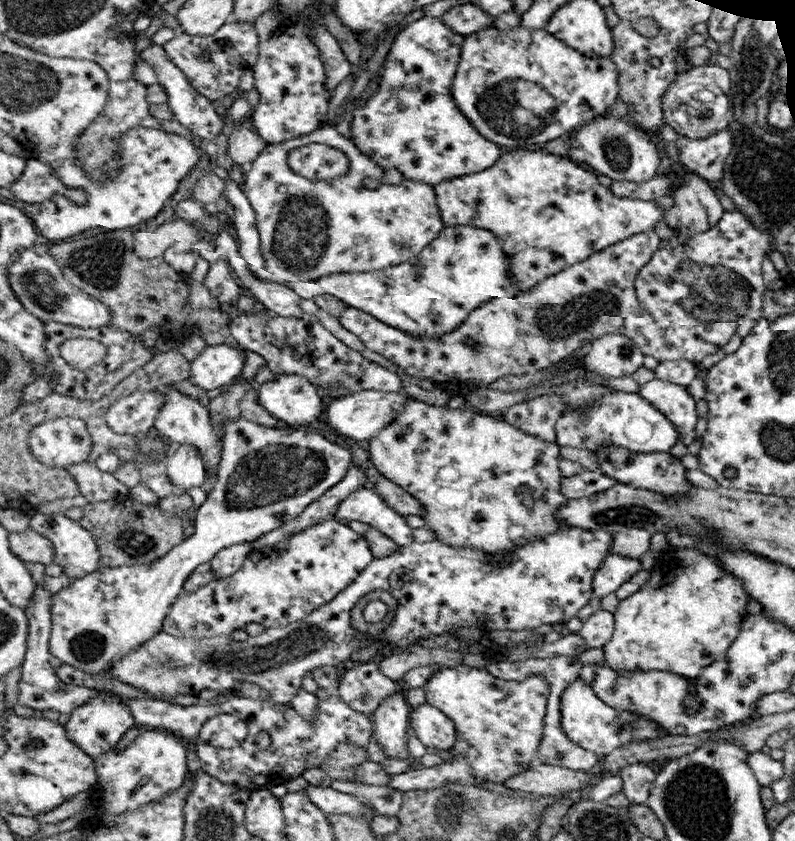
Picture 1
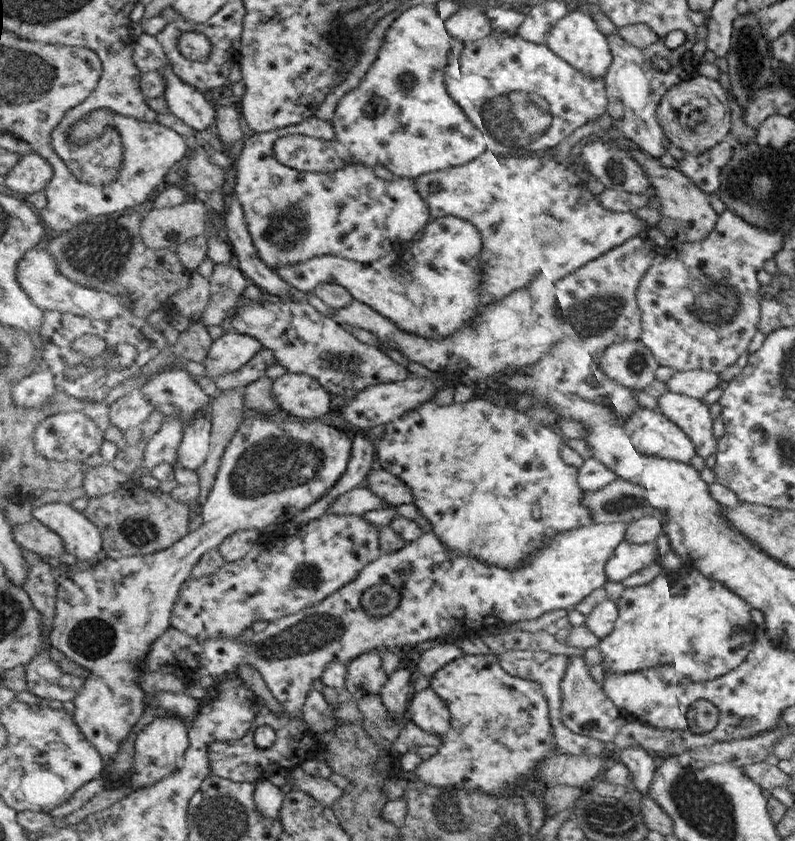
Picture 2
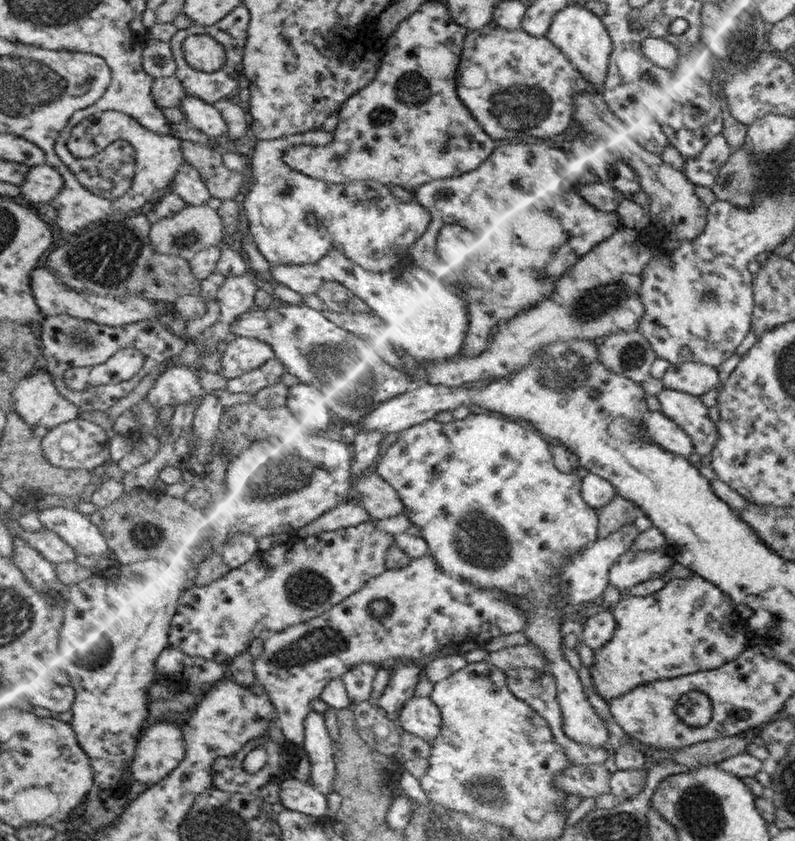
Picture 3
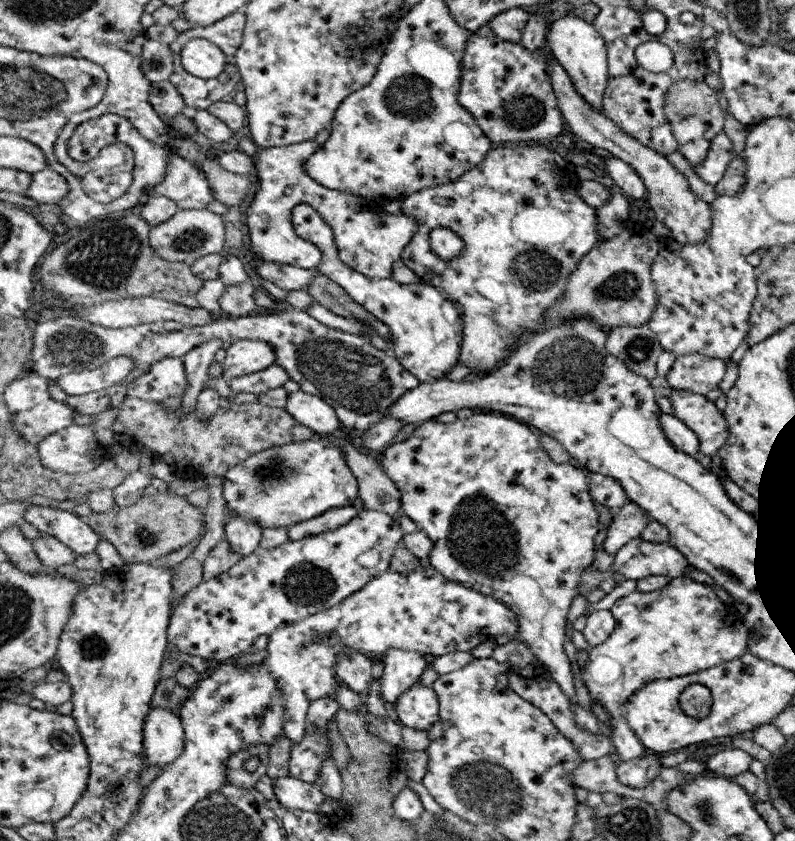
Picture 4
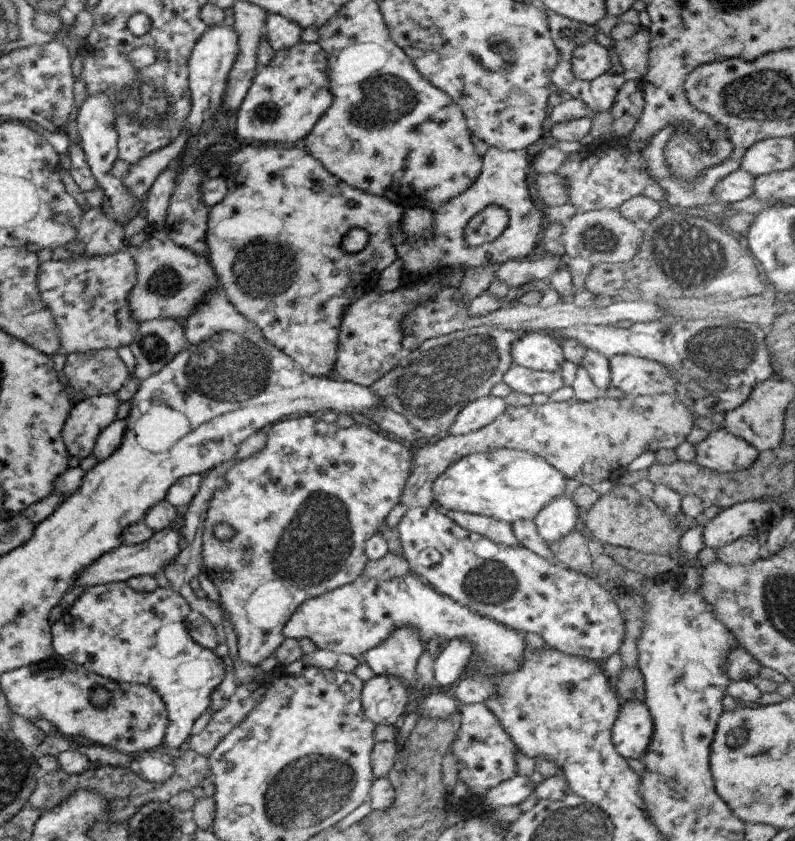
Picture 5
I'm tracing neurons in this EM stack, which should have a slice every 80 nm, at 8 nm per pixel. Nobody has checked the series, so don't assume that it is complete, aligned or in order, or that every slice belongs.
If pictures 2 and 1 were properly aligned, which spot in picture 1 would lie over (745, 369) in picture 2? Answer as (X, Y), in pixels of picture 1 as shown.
(734, 357)

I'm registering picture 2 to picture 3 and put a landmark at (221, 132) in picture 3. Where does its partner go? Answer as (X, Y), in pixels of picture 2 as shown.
(214, 125)

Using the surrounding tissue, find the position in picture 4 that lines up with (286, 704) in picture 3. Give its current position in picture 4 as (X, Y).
(290, 701)

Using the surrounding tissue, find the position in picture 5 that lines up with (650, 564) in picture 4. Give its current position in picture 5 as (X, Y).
(144, 564)

